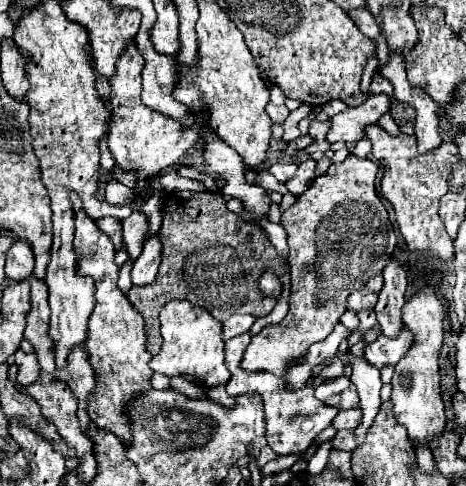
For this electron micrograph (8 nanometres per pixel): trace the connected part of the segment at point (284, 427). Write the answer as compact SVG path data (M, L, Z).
M241 333L229 341L225 341L225 363L231 371L231 379L225 385L227 393L231 397L243 395L243 393L259 393L265 405L267 415L267 443L277 455L291 455L291 453L303 453L309 449L311 441L333 423L337 409L331 409L323 401L319 401L313 395L313 387L305 385L303 389L291 389L285 383L285 377L275 377L273 373L247 373L243 367L239 367L239 361L243 359L245 347L251 341L251 333Z

